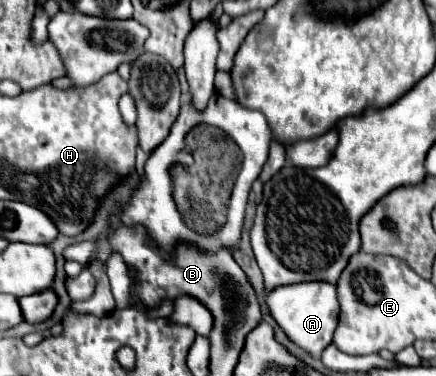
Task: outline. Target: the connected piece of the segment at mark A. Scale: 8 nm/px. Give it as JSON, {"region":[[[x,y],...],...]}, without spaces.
{"region":[[[322,281],[282,285],[282,287],[274,289],[274,291],[270,291],[266,301],[268,301],[268,307],[272,311],[272,317],[286,331],[286,335],[296,345],[306,349],[314,359],[320,359],[320,353],[324,351],[324,347],[328,347],[332,343],[334,331],[338,327],[340,307],[338,307],[336,285],[334,283],[332,285],[322,283]]]}

